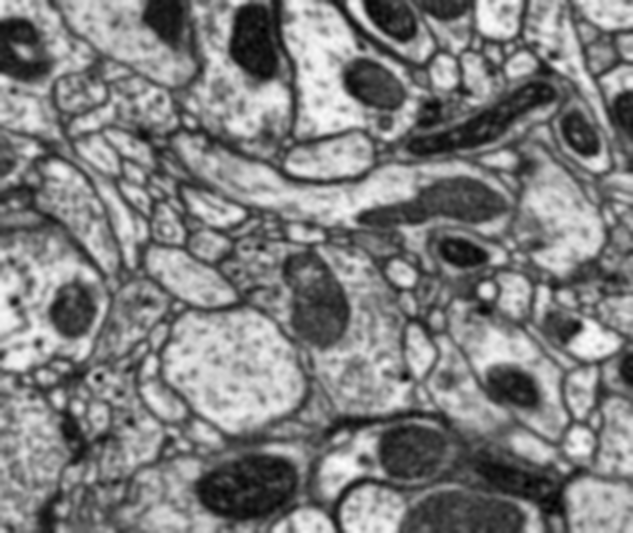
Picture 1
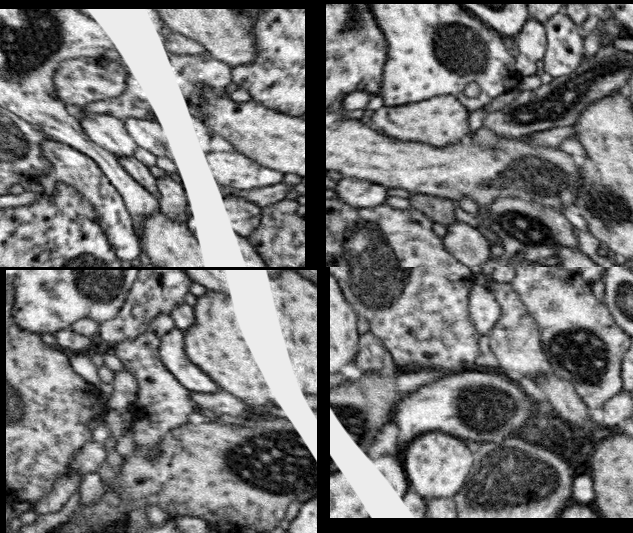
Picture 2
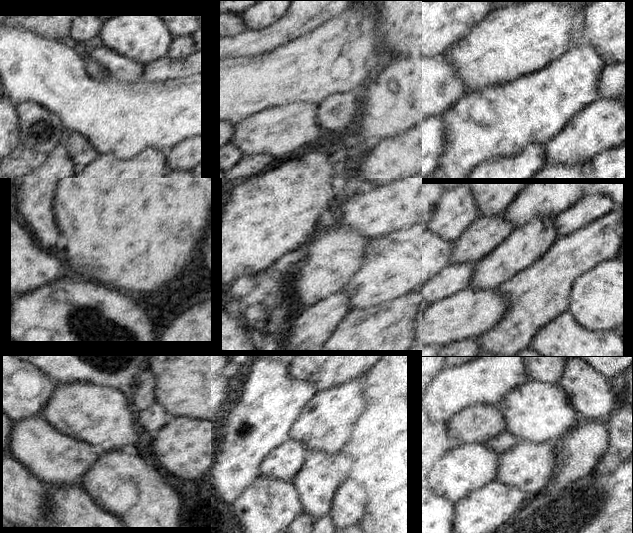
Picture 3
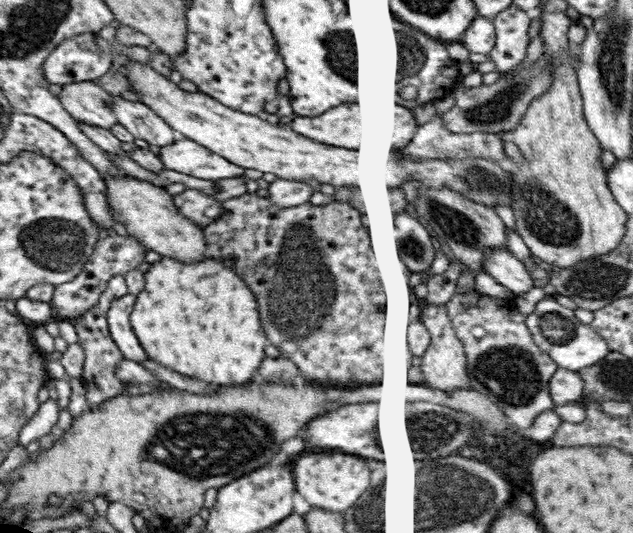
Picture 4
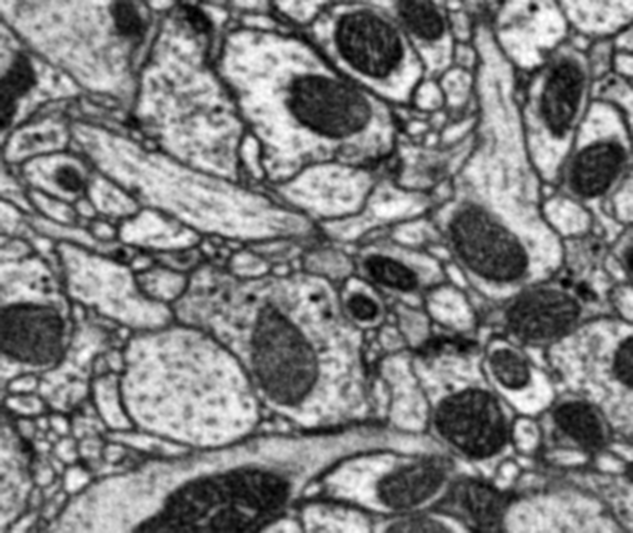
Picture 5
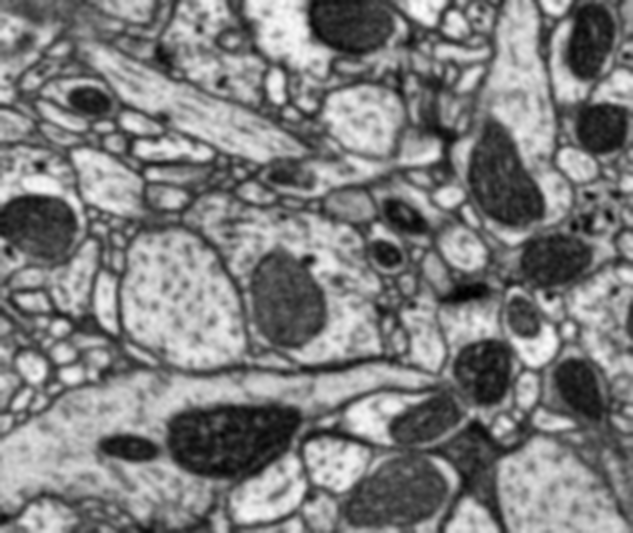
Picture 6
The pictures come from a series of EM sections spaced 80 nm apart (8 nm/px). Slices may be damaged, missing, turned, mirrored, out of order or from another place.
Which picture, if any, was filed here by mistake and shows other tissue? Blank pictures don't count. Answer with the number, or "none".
3

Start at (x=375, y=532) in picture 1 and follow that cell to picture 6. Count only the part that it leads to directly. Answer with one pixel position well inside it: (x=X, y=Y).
(x=342, y=464)

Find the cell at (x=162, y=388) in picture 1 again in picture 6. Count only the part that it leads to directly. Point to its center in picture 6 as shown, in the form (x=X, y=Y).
(x=106, y=304)

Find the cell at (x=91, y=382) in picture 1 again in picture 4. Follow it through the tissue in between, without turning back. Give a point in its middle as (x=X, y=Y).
(x=103, y=356)

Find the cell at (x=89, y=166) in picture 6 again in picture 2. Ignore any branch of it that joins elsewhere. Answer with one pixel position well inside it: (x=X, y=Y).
(x=173, y=245)

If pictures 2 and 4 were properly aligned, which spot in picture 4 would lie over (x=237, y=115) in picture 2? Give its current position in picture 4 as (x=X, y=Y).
(x=189, y=106)

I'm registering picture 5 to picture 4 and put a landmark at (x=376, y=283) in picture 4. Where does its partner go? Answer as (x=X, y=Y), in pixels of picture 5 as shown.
(x=352, y=343)

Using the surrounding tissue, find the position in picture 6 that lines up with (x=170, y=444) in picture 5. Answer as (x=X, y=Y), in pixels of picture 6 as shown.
(x=161, y=364)

